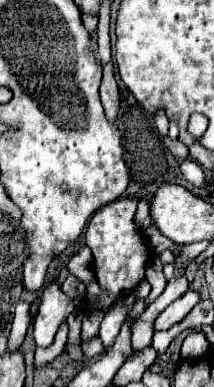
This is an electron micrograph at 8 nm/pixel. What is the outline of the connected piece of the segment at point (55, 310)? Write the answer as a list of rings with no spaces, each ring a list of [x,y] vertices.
[[[57,277],[49,281],[43,287],[41,293],[41,303],[33,321],[33,335],[37,347],[49,347],[53,343],[53,337],[59,329],[59,325],[67,319],[67,315],[73,311],[73,301],[61,291]]]

